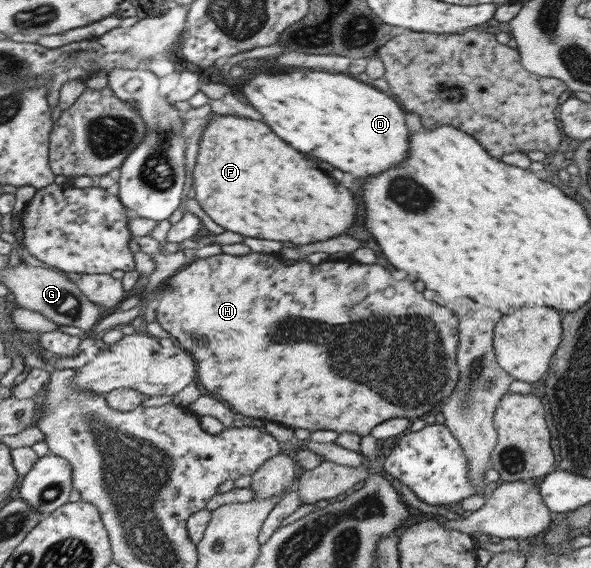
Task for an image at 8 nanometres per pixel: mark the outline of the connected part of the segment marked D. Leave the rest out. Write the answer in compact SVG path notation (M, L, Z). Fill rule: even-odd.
M311 69L253 72L253 76L242 83L242 96L248 106L262 114L265 126L289 147L306 156L316 156L356 178L380 174L408 156L411 132L404 123L405 112L398 102L348 74Z

